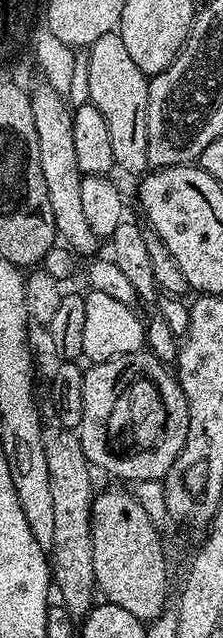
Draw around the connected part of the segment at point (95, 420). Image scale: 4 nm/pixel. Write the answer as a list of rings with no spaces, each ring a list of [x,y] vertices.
[[[148,349],[95,363],[88,369],[90,371],[84,372],[83,417],[79,434],[83,453],[90,464],[94,468],[102,467],[117,479],[164,480],[165,474],[179,457],[188,433],[188,401],[176,374]]]

